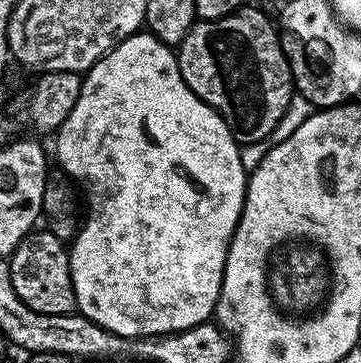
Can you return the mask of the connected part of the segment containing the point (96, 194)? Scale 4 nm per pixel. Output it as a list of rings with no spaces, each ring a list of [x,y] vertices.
[[[147,31],[135,33],[134,36],[120,41],[102,60],[94,63],[91,69],[83,74],[78,103],[74,103],[74,111],[66,115],[66,119],[56,130],[54,140],[55,164],[57,161],[64,168],[65,178],[84,188],[84,197],[88,200],[88,214],[85,217],[83,214],[68,249],[77,310],[103,329],[123,337],[158,337],[161,333],[181,333],[209,320],[216,311],[226,267],[226,255],[244,210],[244,190],[248,187],[248,177],[242,167],[241,146],[232,138],[228,124],[220,115],[205,101],[198,99],[194,91],[190,91],[180,74],[180,62],[173,46],[163,45],[155,35]]]

